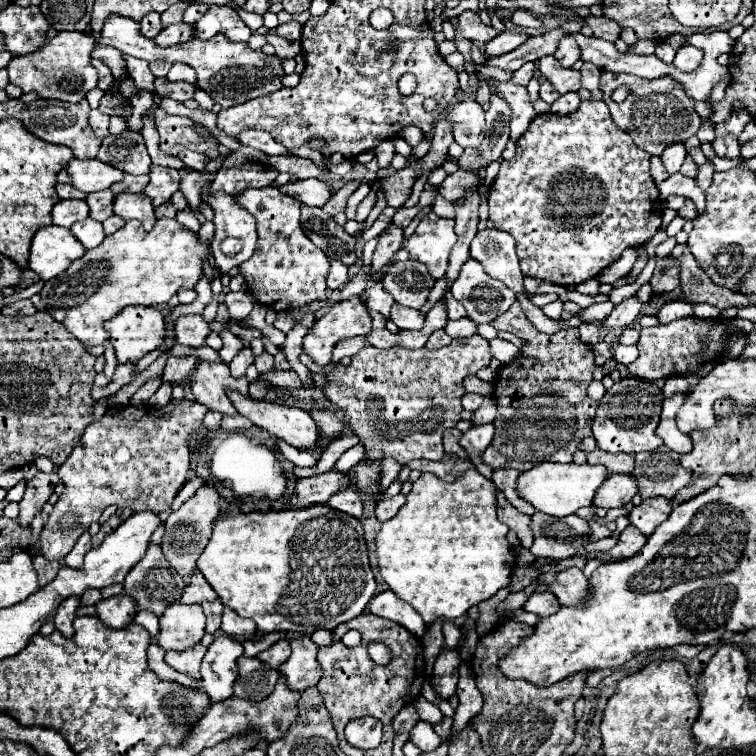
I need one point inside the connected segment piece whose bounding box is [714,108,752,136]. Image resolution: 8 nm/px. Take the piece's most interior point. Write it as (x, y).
(738, 119)

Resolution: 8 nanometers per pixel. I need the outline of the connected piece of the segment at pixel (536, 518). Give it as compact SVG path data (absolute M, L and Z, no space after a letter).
M536 512L532 516L532 530L534 530L534 544L530 552L536 558L546 560L562 560L574 556L584 546L584 536L590 536L590 524L576 514L558 520L554 516L546 516Z

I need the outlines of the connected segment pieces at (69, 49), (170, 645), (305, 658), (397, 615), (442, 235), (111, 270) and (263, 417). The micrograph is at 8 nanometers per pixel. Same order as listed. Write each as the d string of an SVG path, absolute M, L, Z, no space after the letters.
M60 32L42 50L28 56L12 58L12 62L8 64L10 82L14 86L20 86L24 92L38 92L40 98L56 98L76 104L84 100L86 92L96 88L98 82L96 70L90 66L92 48L92 36L82 32Z
M170 604L160 616L158 644L164 650L184 650L198 644L204 636L206 616L196 604Z
M300 636L300 638L292 638L290 646L292 646L292 654L284 664L280 664L278 670L286 678L288 688L292 688L294 692L304 692L306 688L316 686L324 676L316 660L318 644L314 644L310 636Z
M386 590L382 594L376 594L368 602L368 612L374 616L382 616L382 618L388 618L392 622L398 622L400 626L404 626L406 630L410 630L418 638L422 638L426 634L422 616L408 602L400 600L394 592Z
M422 218L416 232L408 240L408 252L412 260L426 264L432 278L442 278L448 268L448 252L456 244L454 220Z
M160 218L156 220L150 232L146 232L138 220L128 220L124 228L120 228L112 236L106 236L100 246L88 250L82 258L74 260L70 268L64 272L64 276L44 282L44 288L40 290L40 298L44 302L46 312L54 320L60 320L64 328L72 332L84 346L98 346L108 340L108 332L104 332L102 328L104 322L114 318L126 306L166 304L178 292L178 288L194 288L202 276L202 260L206 256L208 256L206 244L176 220Z
M228 388L228 398L234 404L234 408L238 410L238 414L246 416L254 426L266 430L270 436L274 436L278 440L284 440L286 444L290 444L298 450L314 450L318 446L318 428L316 428L314 420L310 418L310 414L306 410L276 404L276 402L268 402L268 400L254 400L254 398L244 396L240 392L232 392L230 388Z

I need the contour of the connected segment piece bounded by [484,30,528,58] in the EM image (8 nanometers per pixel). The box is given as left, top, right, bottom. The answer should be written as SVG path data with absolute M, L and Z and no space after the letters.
M502 32L500 36L496 36L494 40L490 40L488 44L486 44L486 56L488 58L494 58L494 56L502 56L502 54L506 54L506 52L512 52L514 48L518 48L520 44L524 44L526 42L526 34L518 34L518 32Z

